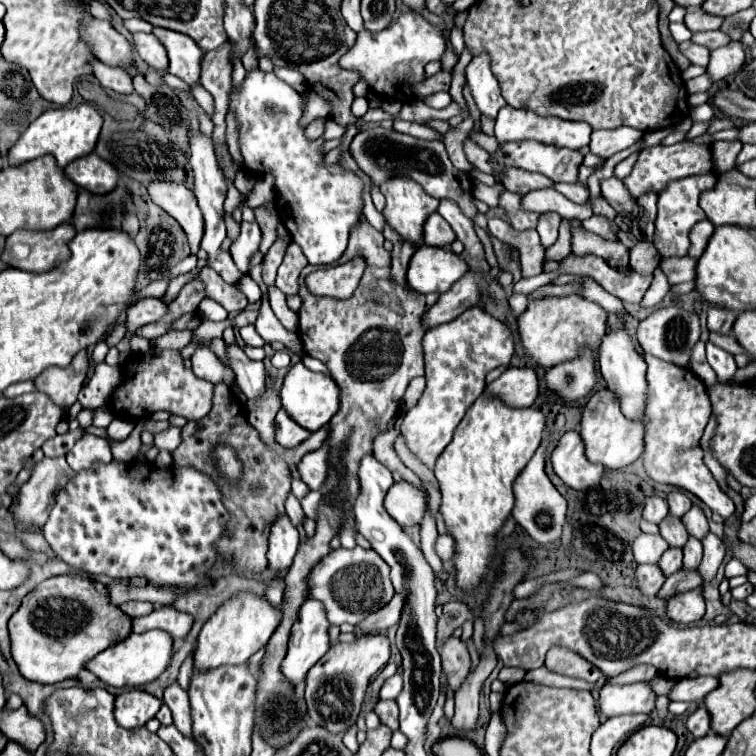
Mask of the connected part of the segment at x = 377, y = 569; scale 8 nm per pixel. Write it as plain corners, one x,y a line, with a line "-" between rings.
340,547
322,557
312,573
308,573
308,599
316,599
324,605
326,617
332,625
342,625
346,621
356,625
366,617
366,613
378,611
392,599
394,587
388,573
390,567
376,551
366,551
362,547

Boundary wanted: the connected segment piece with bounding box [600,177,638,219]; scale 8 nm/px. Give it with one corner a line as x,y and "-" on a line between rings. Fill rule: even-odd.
608,177
600,181
602,185
602,197
624,217
638,217
638,205
632,199
632,195
628,193
628,189
624,187
624,183
616,177

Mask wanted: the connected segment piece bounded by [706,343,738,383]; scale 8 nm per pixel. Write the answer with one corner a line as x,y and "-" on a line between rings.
706,343
706,355
708,355
710,367
712,367
712,369
716,371
716,375
718,375
718,381
720,381
720,383
730,381
732,375
736,373
736,369
738,369
736,363
734,363
734,357
732,357
728,351
716,347
714,343

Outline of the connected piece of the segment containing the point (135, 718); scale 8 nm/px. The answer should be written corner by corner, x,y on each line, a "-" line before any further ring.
140,689
124,691
116,697
116,711
114,711
116,721
124,729
146,725
146,721
150,721
158,713
160,705
162,701
150,695
148,691
140,691

